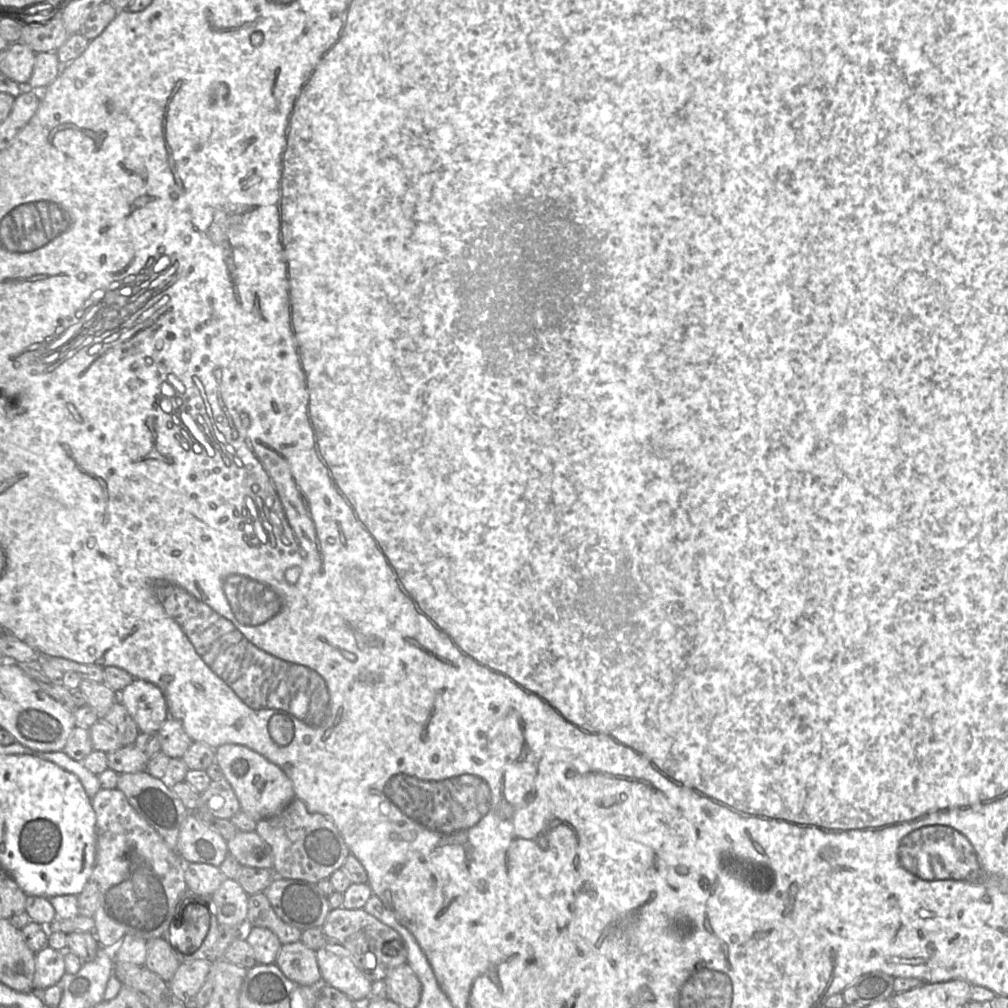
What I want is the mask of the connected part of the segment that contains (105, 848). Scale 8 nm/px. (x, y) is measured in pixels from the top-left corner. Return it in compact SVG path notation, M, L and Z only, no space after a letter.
M100 789L91 799L96 814L96 861L91 880L99 890L99 902L93 916L98 942L114 949L125 936L145 940L162 937L175 914L177 903L186 891L185 862L172 850L159 833L130 805L119 789Z

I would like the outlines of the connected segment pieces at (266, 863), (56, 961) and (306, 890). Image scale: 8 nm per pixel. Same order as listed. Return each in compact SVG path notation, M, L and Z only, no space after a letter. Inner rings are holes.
M238 831L227 841L228 851L237 861L246 867L273 868L273 852L255 831Z
M46 946L35 956L33 991L42 993L55 986L66 974L64 956L61 952Z
M275 877L263 891L277 916L301 931L321 928L331 911L316 884Z

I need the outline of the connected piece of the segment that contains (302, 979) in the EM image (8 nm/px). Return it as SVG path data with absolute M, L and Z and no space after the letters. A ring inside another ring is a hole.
M302 941L282 945L275 964L290 980L305 986L320 986L322 976L316 951Z

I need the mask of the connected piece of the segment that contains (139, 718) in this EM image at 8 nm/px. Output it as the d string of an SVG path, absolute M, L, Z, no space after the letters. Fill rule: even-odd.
M134 679L118 695L140 732L157 732L169 717L162 691L151 682Z

